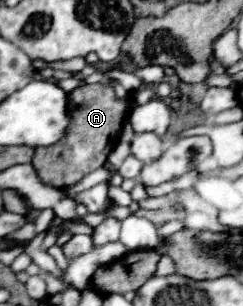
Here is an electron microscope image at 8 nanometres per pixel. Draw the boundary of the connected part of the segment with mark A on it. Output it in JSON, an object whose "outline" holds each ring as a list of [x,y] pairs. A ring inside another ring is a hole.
{"outline":[[[86,85],[70,93],[70,109],[74,109],[74,117],[70,123],[70,129],[66,137],[48,149],[40,149],[40,165],[38,171],[46,179],[46,173],[56,173],[56,183],[44,181],[44,185],[50,187],[66,187],[76,181],[80,181],[86,173],[98,169],[110,155],[110,151],[118,145],[120,129],[126,119],[124,113],[128,113],[128,99],[118,101],[114,95],[114,89],[108,85]],[[48,163],[48,165],[46,165]]]}

